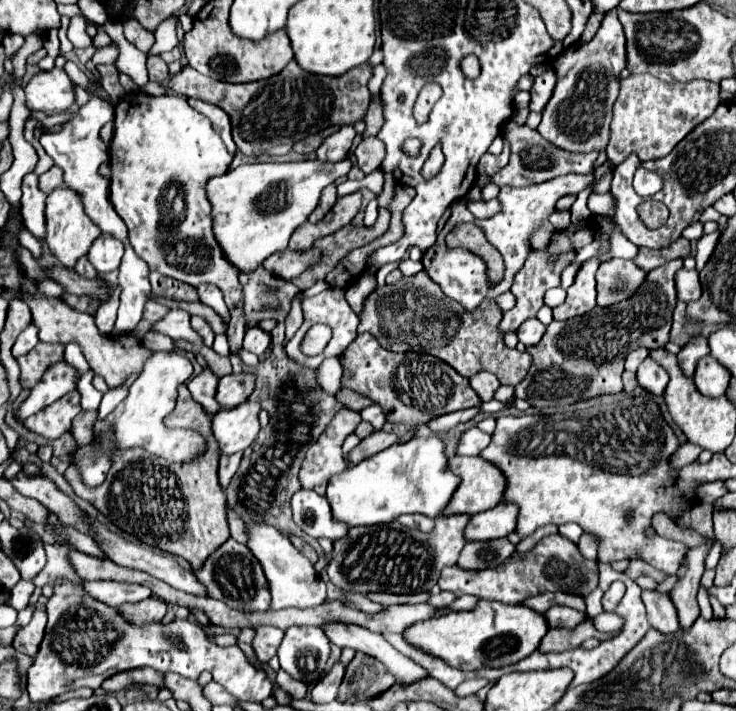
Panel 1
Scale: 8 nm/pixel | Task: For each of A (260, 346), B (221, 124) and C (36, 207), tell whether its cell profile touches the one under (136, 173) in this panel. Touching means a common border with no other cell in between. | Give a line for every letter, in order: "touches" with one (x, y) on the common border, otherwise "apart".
A: touches (243, 336)
B: touches (211, 126)
C: apart

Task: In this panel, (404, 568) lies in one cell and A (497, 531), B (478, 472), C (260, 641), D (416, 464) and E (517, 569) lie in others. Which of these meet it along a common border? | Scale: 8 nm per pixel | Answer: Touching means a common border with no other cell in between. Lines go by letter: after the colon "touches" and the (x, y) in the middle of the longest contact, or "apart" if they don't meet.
A: touches (465, 528)
B: touches (456, 513)
C: apart
D: touches (373, 524)
E: touches (443, 569)

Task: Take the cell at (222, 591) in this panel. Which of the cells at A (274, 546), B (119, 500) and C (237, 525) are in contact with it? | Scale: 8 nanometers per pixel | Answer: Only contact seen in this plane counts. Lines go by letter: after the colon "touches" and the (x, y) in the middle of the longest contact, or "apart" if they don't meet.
A: touches (263, 573)
B: touches (211, 553)
C: touches (237, 540)

